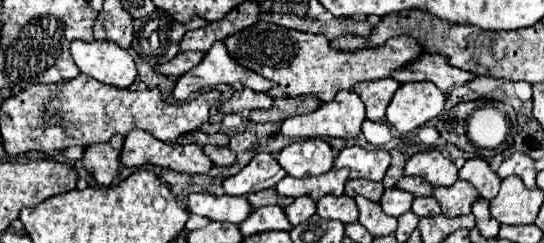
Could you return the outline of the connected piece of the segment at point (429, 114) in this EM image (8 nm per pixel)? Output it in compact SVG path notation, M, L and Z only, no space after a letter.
M406 82L394 94L386 120L402 134L436 118L444 108L444 92L432 82Z

